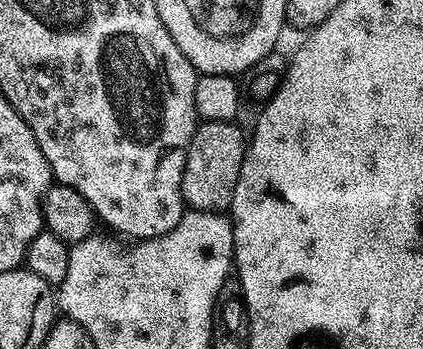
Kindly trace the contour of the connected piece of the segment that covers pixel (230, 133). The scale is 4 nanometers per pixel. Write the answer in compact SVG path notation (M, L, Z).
M198 122L187 149L187 161L183 169L181 192L186 204L195 211L225 213L233 206L235 185L239 181L241 166L245 160L247 135L230 122Z

